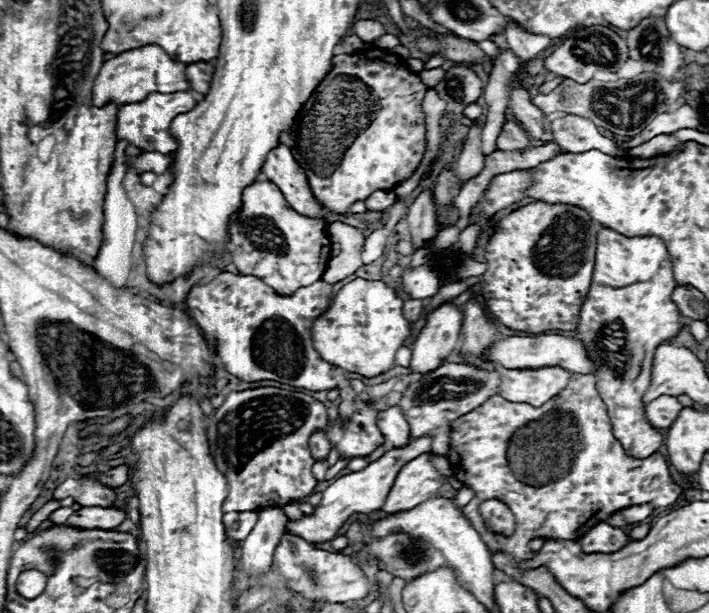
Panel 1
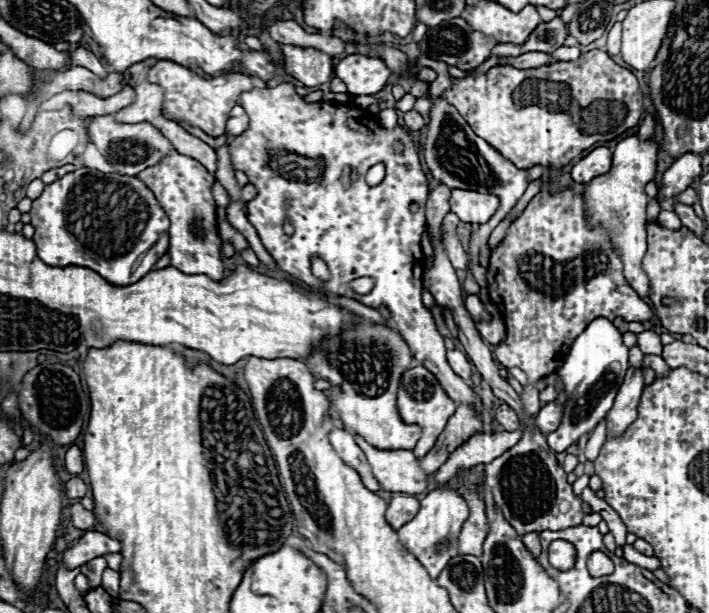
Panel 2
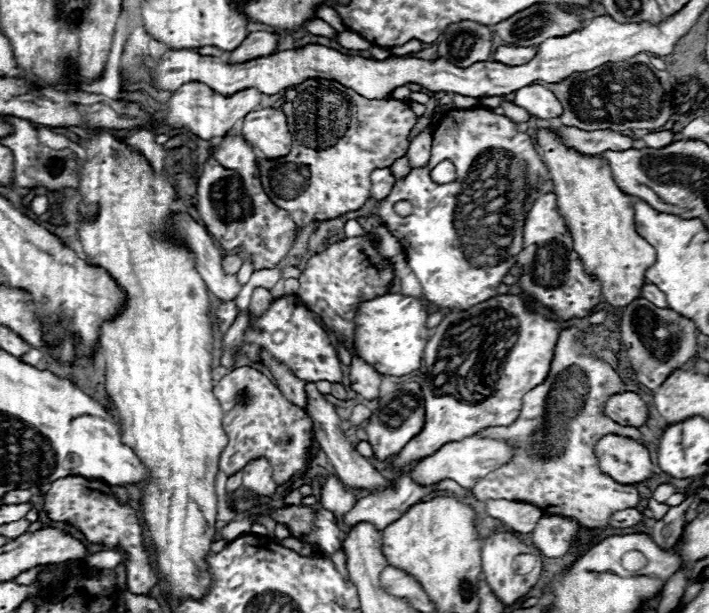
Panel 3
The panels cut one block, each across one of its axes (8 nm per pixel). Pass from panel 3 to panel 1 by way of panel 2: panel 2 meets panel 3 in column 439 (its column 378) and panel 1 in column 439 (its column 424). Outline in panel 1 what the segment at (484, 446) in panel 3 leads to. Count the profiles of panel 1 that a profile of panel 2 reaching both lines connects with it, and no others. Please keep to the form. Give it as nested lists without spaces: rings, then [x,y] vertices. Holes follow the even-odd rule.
[[[426,454],[414,458],[398,472],[382,510],[394,514],[398,510],[410,510],[418,506],[430,498],[430,494],[438,494],[440,486],[444,484],[440,480],[442,474],[430,464]]]

